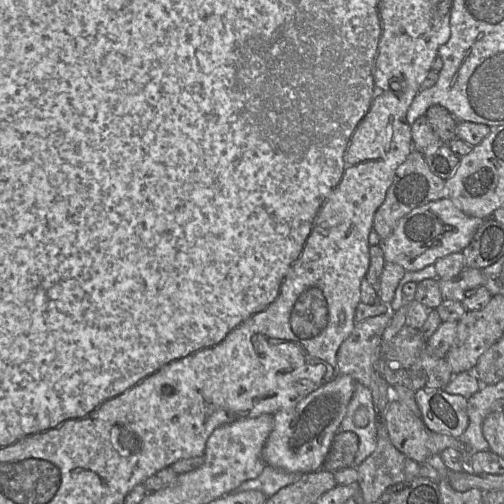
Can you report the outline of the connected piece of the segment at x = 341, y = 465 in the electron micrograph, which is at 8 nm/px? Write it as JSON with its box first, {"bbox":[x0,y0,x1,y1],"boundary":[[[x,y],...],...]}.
{"bbox":[322,432,358,473],"boundary":[[[337,432],[322,468],[335,473],[352,467],[358,444],[358,436],[354,432]]]}

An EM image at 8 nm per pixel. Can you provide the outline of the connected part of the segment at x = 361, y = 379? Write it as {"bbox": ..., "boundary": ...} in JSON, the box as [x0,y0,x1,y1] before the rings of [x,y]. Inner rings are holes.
{"bbox":[337,314,391,388],"boundary":[[[381,314],[356,322],[354,330],[343,341],[337,352],[337,365],[340,374],[351,376],[356,383],[370,388],[376,360],[381,359],[382,334],[391,320],[391,314]]]}

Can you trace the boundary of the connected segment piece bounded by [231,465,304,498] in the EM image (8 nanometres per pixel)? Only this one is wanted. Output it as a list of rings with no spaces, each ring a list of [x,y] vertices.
[[[266,465],[262,473],[257,478],[243,482],[231,493],[257,490],[269,498],[276,494],[280,489],[297,481],[302,475],[304,474],[288,473]]]

